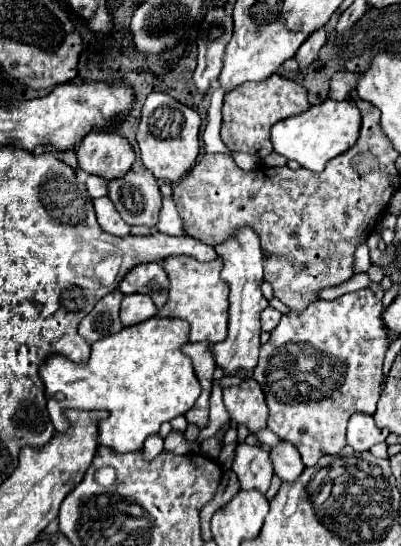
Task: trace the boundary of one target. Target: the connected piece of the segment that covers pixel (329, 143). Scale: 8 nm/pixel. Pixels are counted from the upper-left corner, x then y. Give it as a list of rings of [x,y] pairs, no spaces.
[[[327,97],[323,103],[309,107],[305,113],[275,123],[271,129],[271,141],[279,155],[285,155],[287,159],[297,161],[301,167],[319,173],[329,159],[345,153],[355,145],[355,141],[359,139],[359,127],[361,111],[351,99],[333,101],[331,97]]]

